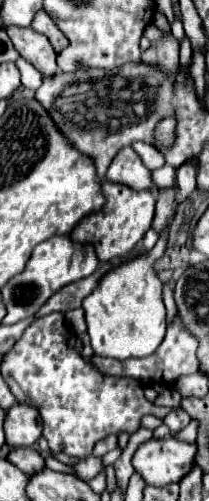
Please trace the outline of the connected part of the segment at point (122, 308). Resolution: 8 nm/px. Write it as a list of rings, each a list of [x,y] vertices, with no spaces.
[[[165,230],[156,245],[146,251],[146,257],[134,257],[134,261],[116,263],[116,267],[106,273],[106,277],[102,277],[98,289],[90,293],[92,297],[82,303],[94,355],[118,361],[130,357],[148,357],[164,341],[166,307],[162,301],[162,283],[156,277],[152,265],[158,257],[162,257],[167,240],[168,230]]]

